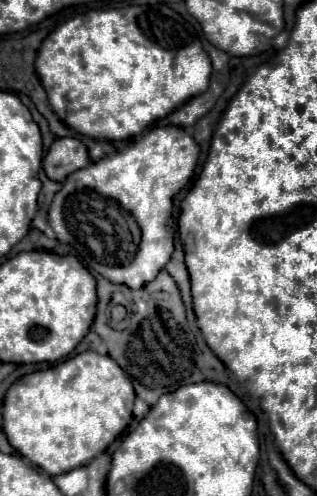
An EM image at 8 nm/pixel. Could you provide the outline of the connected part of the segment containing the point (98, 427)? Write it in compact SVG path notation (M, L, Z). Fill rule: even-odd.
M96 351L78 353L44 371L24 375L4 397L4 433L10 445L48 475L86 465L128 427L134 387L118 363Z

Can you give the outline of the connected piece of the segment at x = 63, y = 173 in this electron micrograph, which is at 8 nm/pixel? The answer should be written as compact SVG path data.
M56 137L44 157L44 171L52 181L64 181L72 171L90 163L82 141L74 137Z

